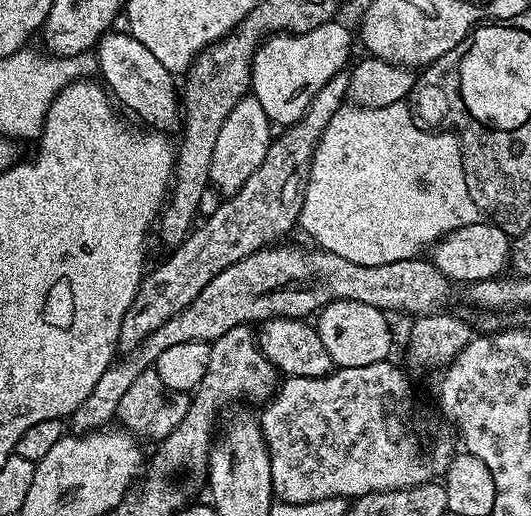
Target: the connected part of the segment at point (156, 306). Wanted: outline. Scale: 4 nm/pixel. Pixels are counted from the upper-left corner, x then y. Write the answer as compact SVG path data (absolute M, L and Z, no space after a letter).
M342 72L334 75L322 91L311 94L302 119L287 126L281 132L284 134L273 140L266 151L266 159L262 159L262 167L258 167L258 171L242 183L237 193L221 200L217 211L203 218L186 240L167 254L168 261L162 262L157 269L149 268L145 272L140 280L138 295L134 295L134 303L130 303L126 319L122 319L121 350L138 348L150 331L158 331L158 327L178 315L182 307L190 307L214 275L226 271L226 267L238 263L238 259L246 259L246 255L287 238L284 236L292 228L297 228L314 151L330 119L334 119L334 115L344 108L347 93L348 73Z

